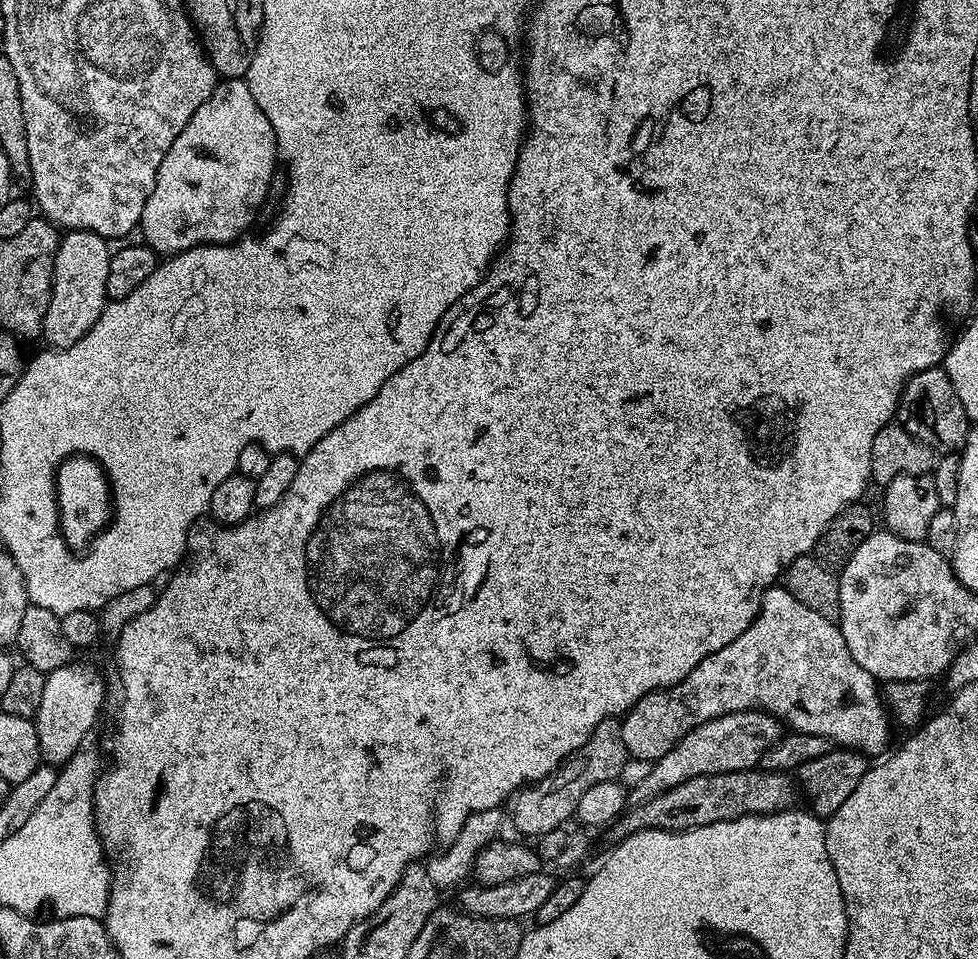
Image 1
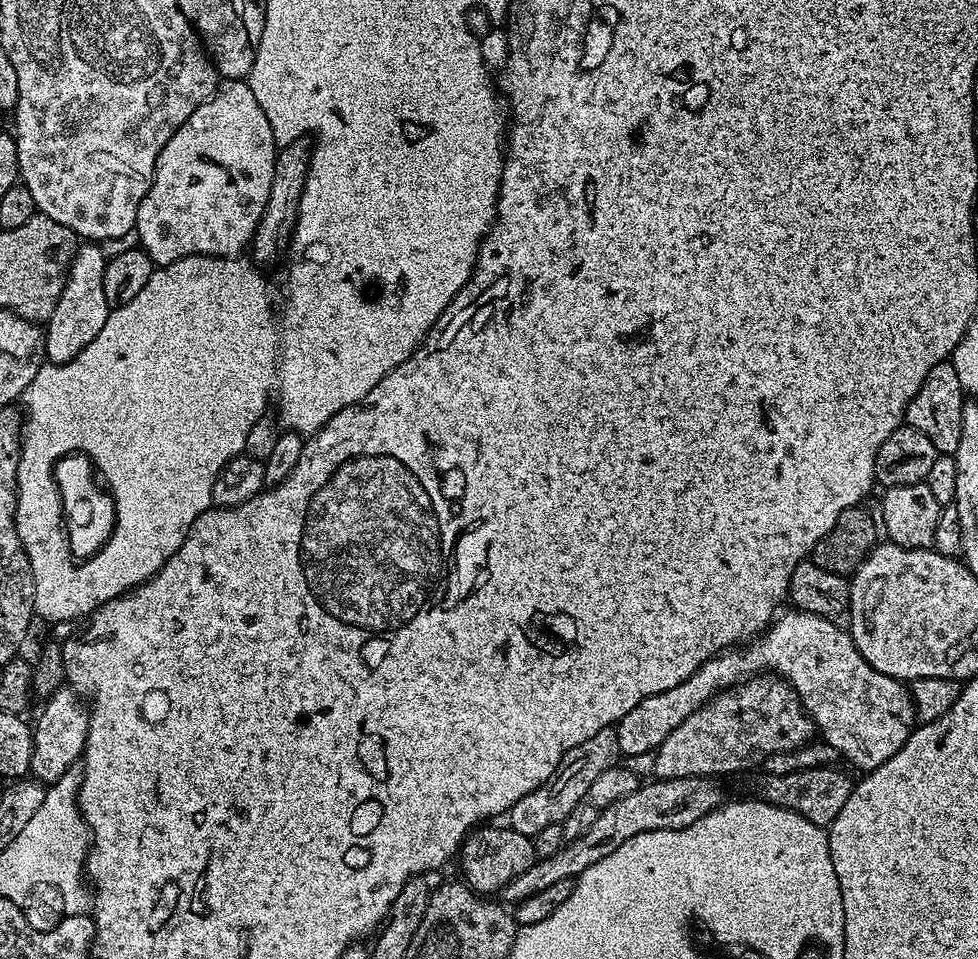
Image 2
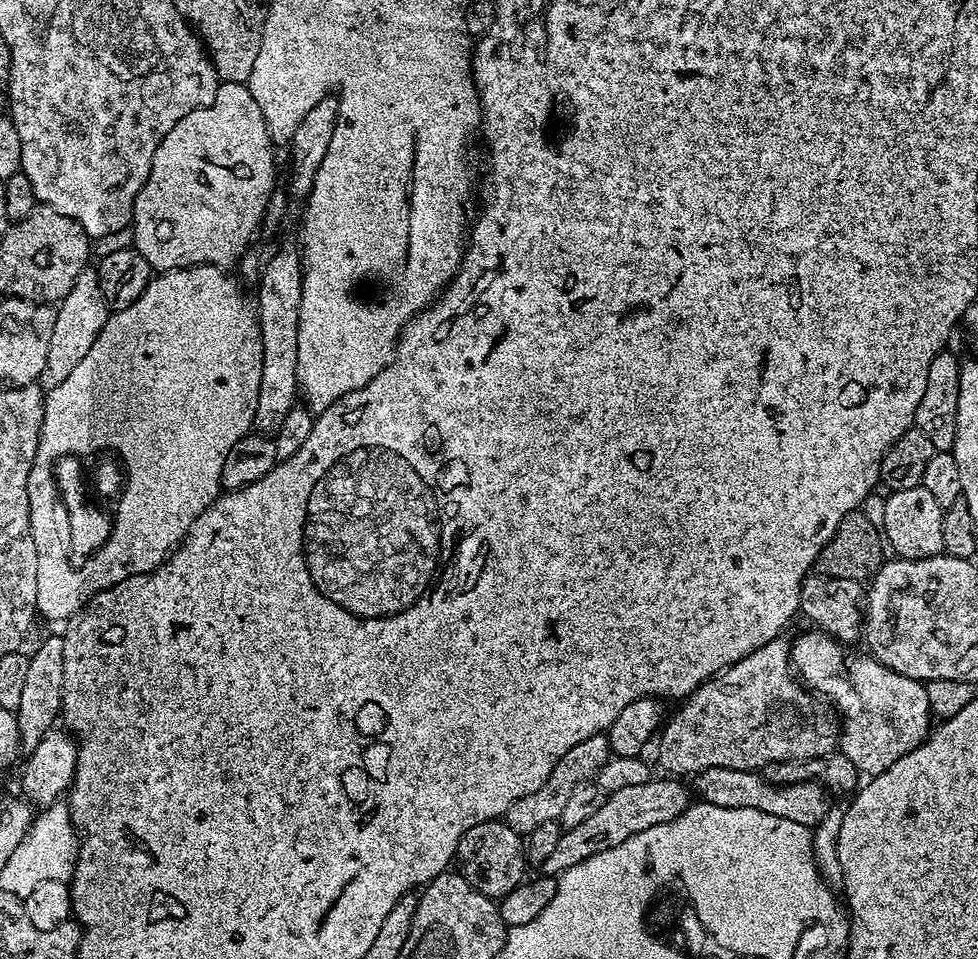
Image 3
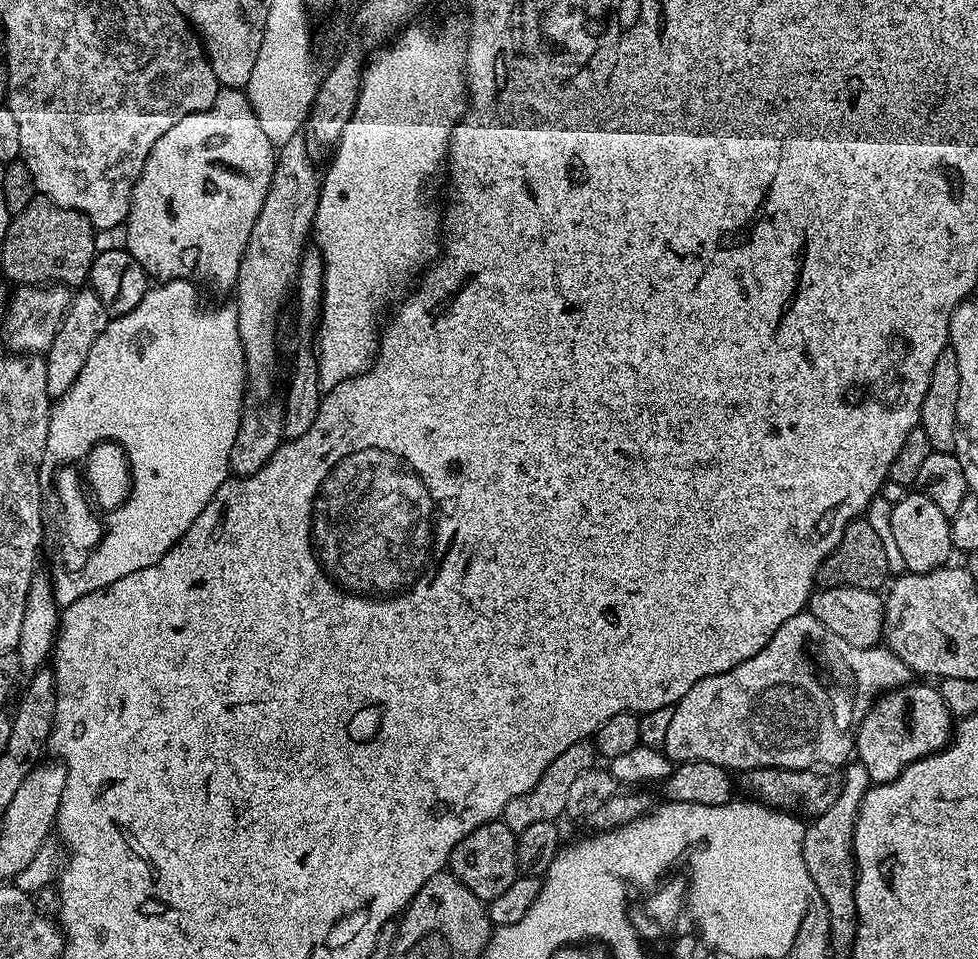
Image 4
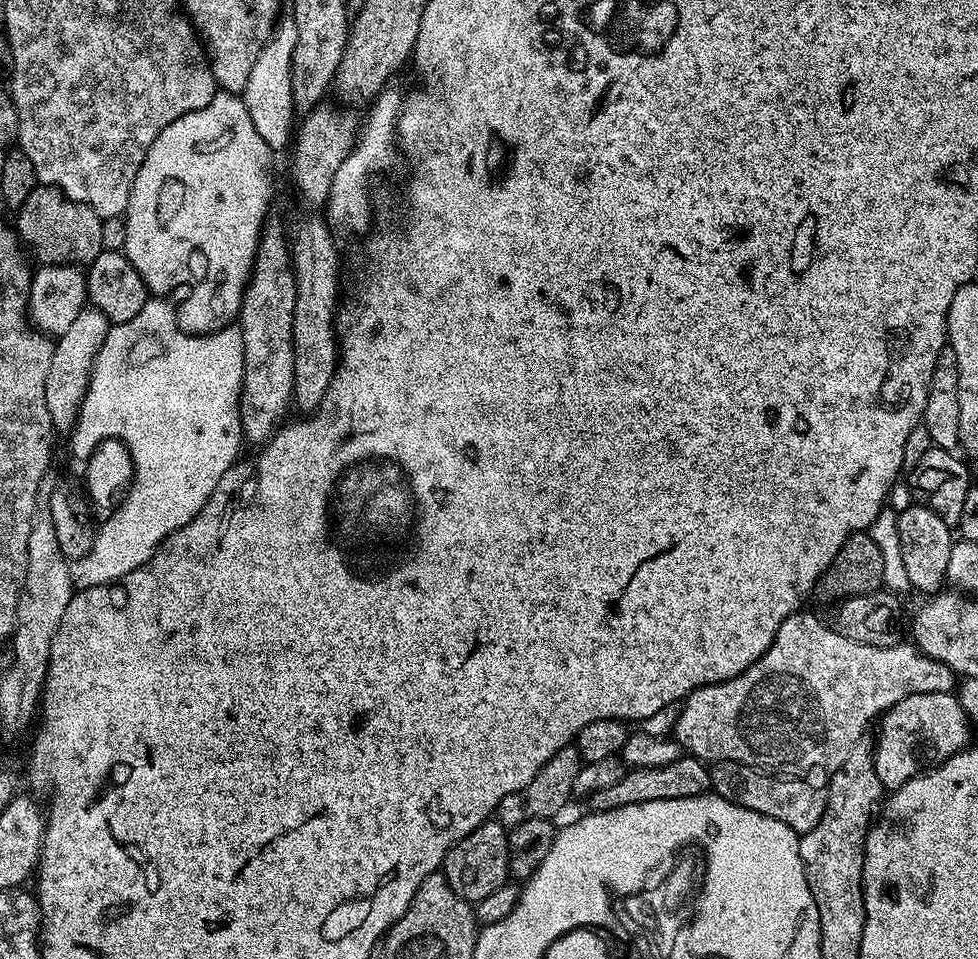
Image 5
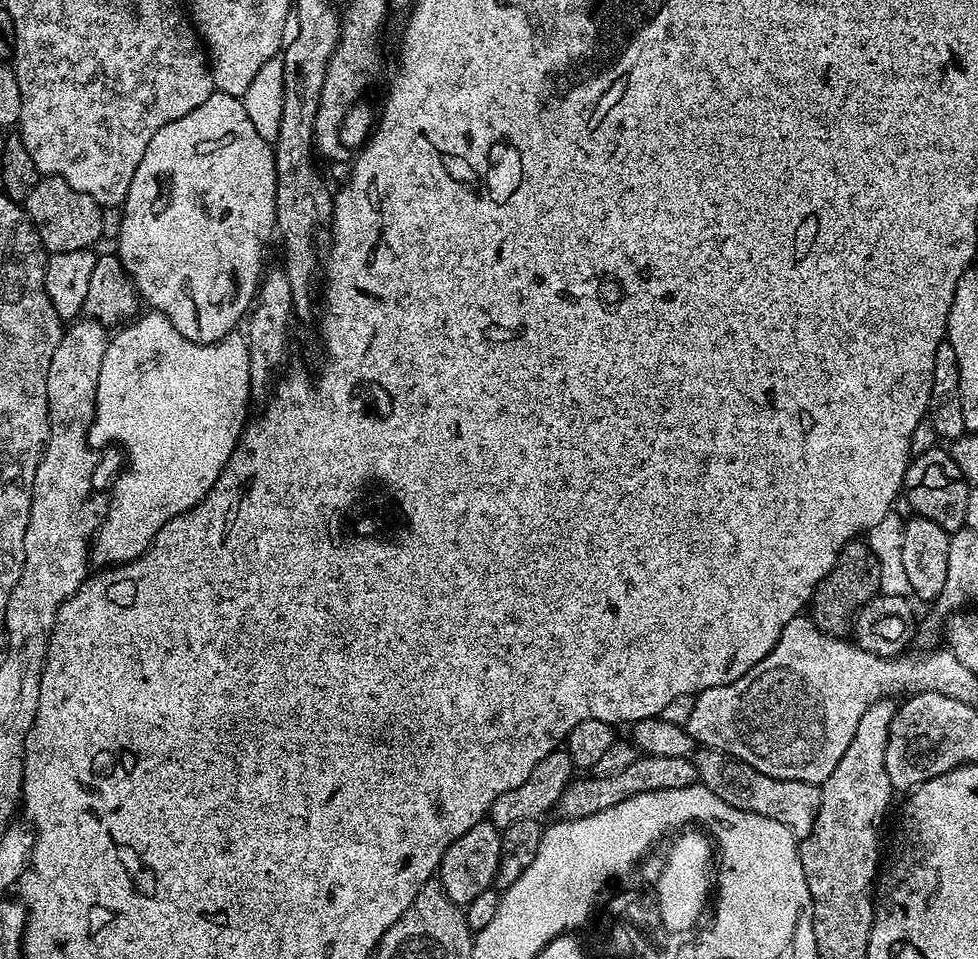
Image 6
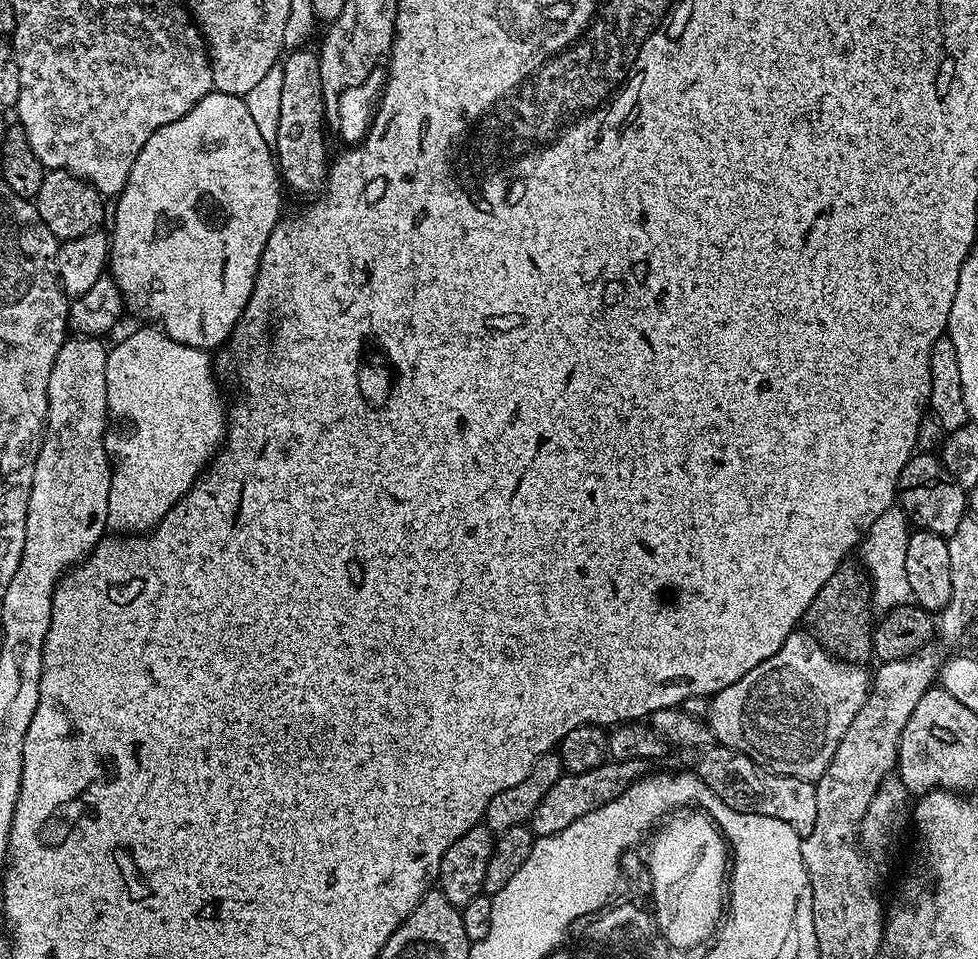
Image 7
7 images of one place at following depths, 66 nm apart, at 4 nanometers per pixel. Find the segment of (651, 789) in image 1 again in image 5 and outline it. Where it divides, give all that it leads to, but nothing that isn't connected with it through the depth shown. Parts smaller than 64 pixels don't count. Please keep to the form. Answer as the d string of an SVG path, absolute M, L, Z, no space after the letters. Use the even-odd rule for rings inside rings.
M801 610L790 614L790 618L786 618L786 622L782 622L782 626L778 626L778 634L774 638L774 642L768 647L766 654L762 654L762 658L758 658L758 662L754 662L742 674L738 674L734 678L723 680L717 684L704 684L701 688L695 688L689 696L684 697L679 705L679 708L681 707L680 713L676 716L674 739L687 755L696 756L697 759L703 762L715 762L718 760L742 762L746 766L759 768L777 776L795 776L797 778L807 777L809 774L812 774L808 772L814 771L815 768L821 768L825 774L836 772L838 766L842 766L842 762L846 762L850 750L854 750L854 746L865 739L864 727L872 719L873 723L877 717L887 712L889 708L892 708L898 702L902 702L902 698L910 698L910 694L952 692L957 687L958 677L950 666L946 666L930 656L925 656L924 653L911 643L904 643L897 642L891 644L889 648L859 644L837 632L835 627L828 625L827 628L812 612Z

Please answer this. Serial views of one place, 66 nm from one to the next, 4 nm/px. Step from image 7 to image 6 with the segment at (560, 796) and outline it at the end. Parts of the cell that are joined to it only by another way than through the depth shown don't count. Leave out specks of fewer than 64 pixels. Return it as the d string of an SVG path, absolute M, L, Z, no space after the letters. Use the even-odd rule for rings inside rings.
M639 755L630 766L624 767L618 774L584 774L581 778L573 778L562 790L559 802L554 805L555 811L566 820L590 818L590 814L602 814L602 810L610 810L610 806L618 806L618 802L626 802L626 798L634 798L634 794L648 793L650 790L682 789L684 786L697 783L696 763L691 757L666 758L665 755Z

